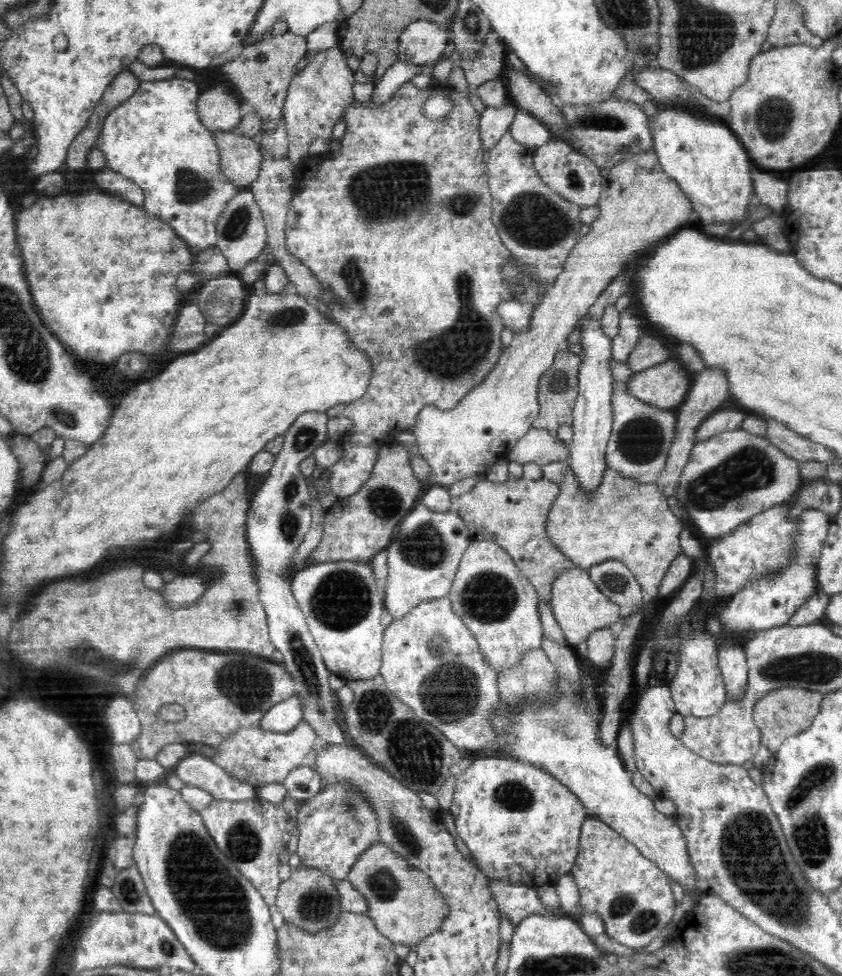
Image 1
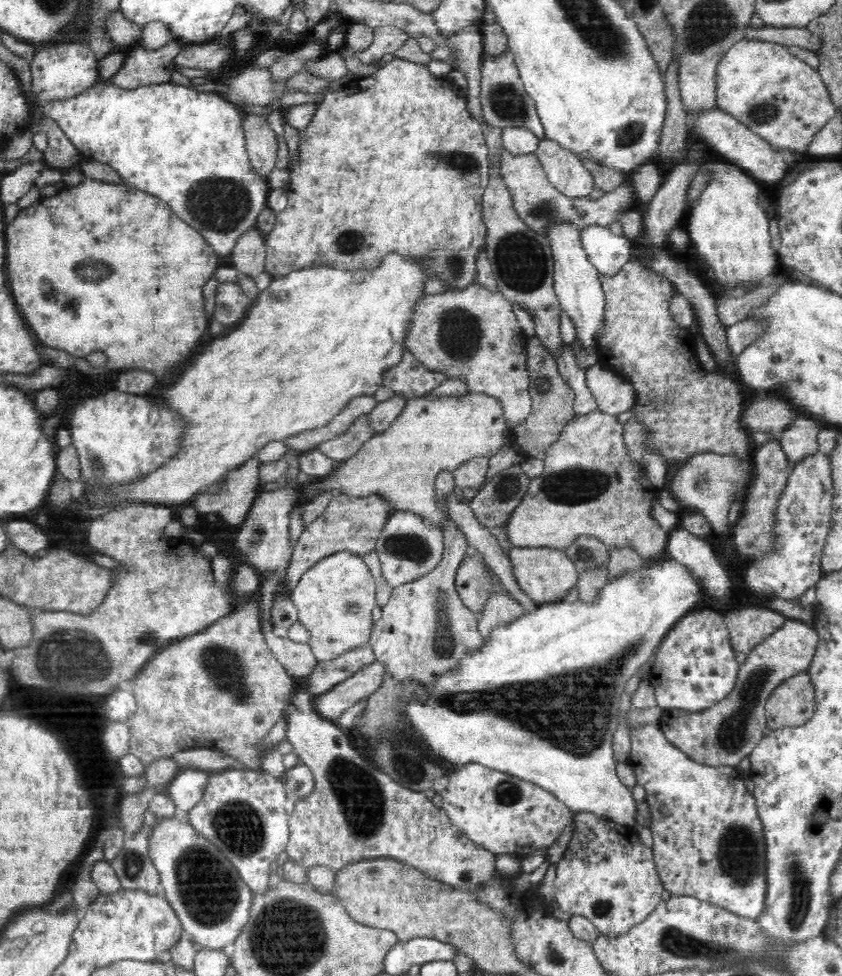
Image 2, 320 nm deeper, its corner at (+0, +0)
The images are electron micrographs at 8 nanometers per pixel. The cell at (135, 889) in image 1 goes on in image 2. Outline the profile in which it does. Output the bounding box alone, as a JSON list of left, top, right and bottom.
[109,812,161,895]

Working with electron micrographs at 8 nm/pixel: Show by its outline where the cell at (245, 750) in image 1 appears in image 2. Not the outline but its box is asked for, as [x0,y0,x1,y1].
[313,662,384,721]

